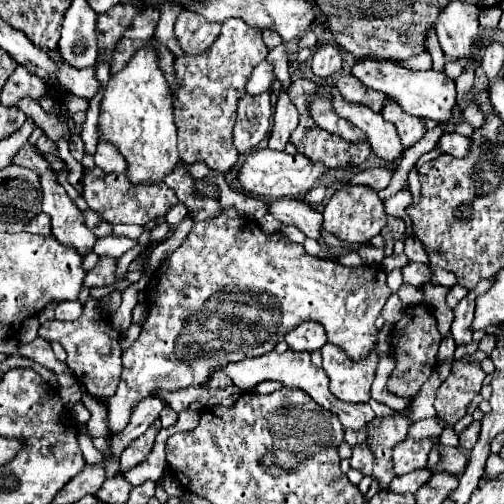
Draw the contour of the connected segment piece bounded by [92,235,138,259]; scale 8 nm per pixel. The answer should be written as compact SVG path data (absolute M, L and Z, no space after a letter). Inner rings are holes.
M110 235L110 237L104 237L104 239L98 239L98 243L94 243L94 251L92 253L114 253L114 257L122 257L128 249L132 249L134 245L138 245L138 239L128 239L128 237L116 237L116 235Z

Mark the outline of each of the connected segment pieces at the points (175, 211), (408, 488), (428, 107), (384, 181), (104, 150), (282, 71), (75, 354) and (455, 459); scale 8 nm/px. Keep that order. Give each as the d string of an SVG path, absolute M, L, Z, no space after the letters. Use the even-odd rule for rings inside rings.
M178 203L166 214L165 220L170 227L177 228L181 221L186 217L186 215L186 206L182 203Z
M418 469L414 473L400 475L390 483L390 491L392 493L416 493L430 477L432 477L430 469Z
M362 59L356 61L352 67L352 75L368 89L382 91L392 97L408 115L420 119L434 119L436 123L446 123L452 119L452 109L456 105L456 87L454 81L448 79L442 71L410 71L400 67L394 61L376 61L376 59Z
M392 167L364 169L364 171L358 171L356 175L352 175L352 179L348 183L350 185L364 185L364 187L370 187L374 191L380 191L380 189L384 189L390 183L392 173L394 173Z
M100 140L94 154L95 166L101 168L104 172L122 173L127 168L126 160L118 150L110 143Z
M284 45L274 47L274 49L268 53L266 61L274 67L274 77L282 83L282 89L288 89L288 85L290 85L292 81L290 81L290 75L288 75L288 57L286 57L286 47L284 47Z
M92 297L84 303L84 313L80 319L66 323L66 321L46 321L40 325L38 335L48 341L58 341L66 351L66 365L72 369L78 385L82 385L92 397L108 399L114 395L120 373L122 373L122 347L120 347L120 333L108 325L106 315L100 311L100 303Z
M444 447L440 449L440 455L442 455L442 465L448 473L454 473L454 475L462 475L462 471L466 469L466 455L456 449L456 447Z

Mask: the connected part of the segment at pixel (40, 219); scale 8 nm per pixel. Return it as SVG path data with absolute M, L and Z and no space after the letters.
M44 213L36 215L36 217L24 227L24 231L28 231L28 233L38 233L38 235L50 235L52 231L50 231L50 219L48 219L48 215L44 215Z

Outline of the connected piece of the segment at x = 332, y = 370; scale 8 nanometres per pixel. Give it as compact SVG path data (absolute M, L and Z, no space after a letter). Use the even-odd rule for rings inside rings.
M326 343L322 347L322 369L330 377L330 391L344 403L368 403L370 401L370 385L374 381L376 363L378 363L376 353L372 353L366 359L354 363L346 355L342 355L342 349L338 349L336 345Z

